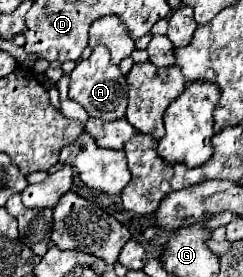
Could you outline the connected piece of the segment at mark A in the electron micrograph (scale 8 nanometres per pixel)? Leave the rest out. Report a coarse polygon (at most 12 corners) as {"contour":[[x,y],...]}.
{"contour":[[106,47],[70,73],[70,99],[90,117],[126,115],[128,83]]}

